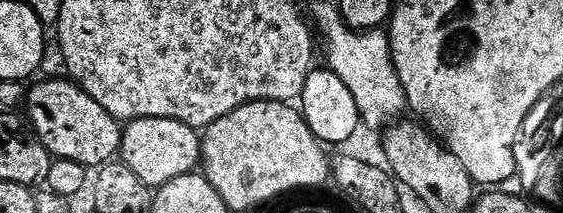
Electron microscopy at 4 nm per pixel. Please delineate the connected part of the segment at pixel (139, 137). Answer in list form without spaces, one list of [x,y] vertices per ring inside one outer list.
[[[144,117],[143,119],[135,119],[134,121],[128,122],[124,126],[123,132],[121,134],[121,151],[119,154],[120,160],[125,160],[125,165],[132,176],[143,179],[143,183],[147,183],[150,187],[160,187],[171,183],[171,179],[179,179],[183,175],[194,172],[201,165],[201,138],[202,134],[198,130],[192,129],[187,123],[179,123],[175,119],[159,119],[158,117]]]

